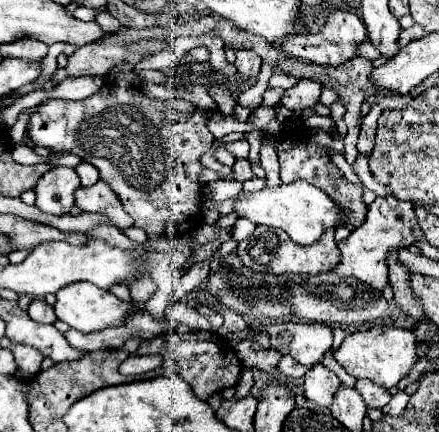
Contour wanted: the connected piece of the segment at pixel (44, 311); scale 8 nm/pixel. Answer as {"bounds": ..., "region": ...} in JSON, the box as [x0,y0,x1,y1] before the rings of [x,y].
{"bounds":[27,300,57,324],"region":[[[33,300],[27,312],[35,322],[41,322],[41,324],[53,324],[57,320],[53,306],[49,306],[45,300]]]}

